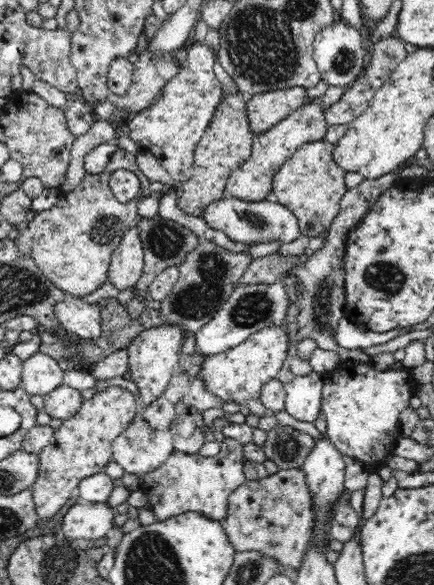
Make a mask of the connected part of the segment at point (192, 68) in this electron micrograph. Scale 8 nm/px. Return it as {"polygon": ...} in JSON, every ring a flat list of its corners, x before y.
{"polygon":[[194,43,182,55,184,61,179,65,179,73,166,83,159,97,125,123,126,134,138,145,139,151,156,158,178,185,192,177,197,143,228,94,214,74,215,54,205,43]]}

